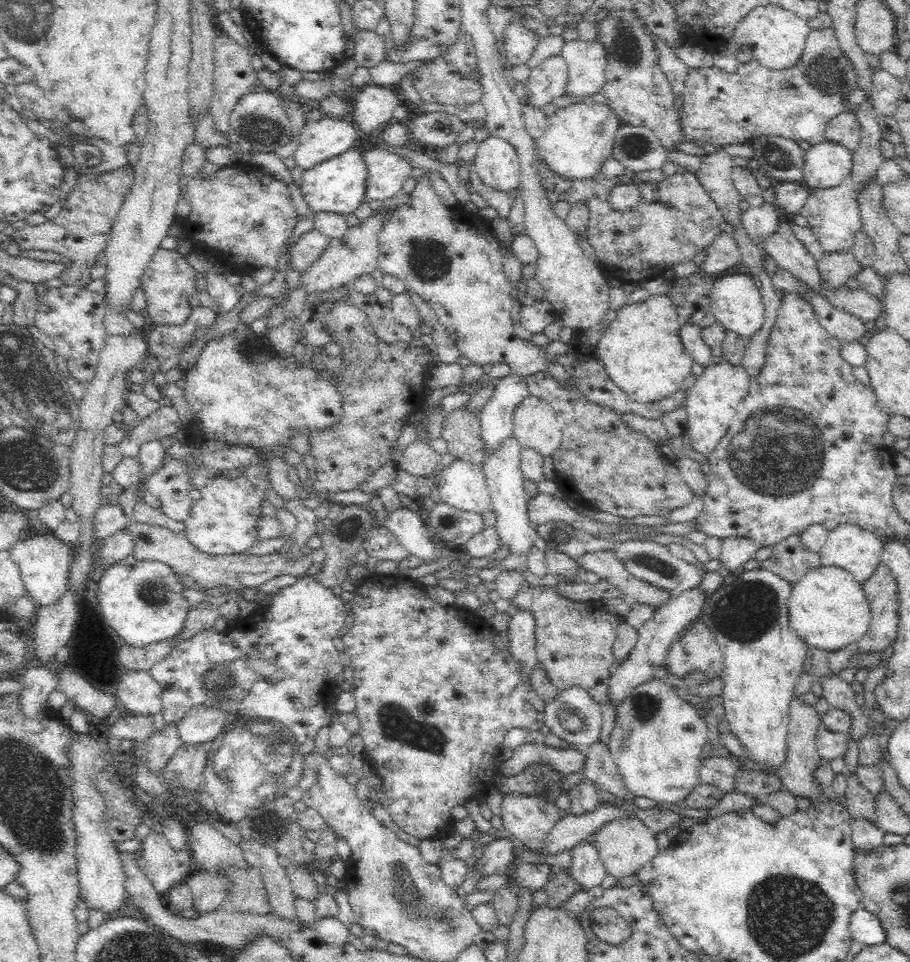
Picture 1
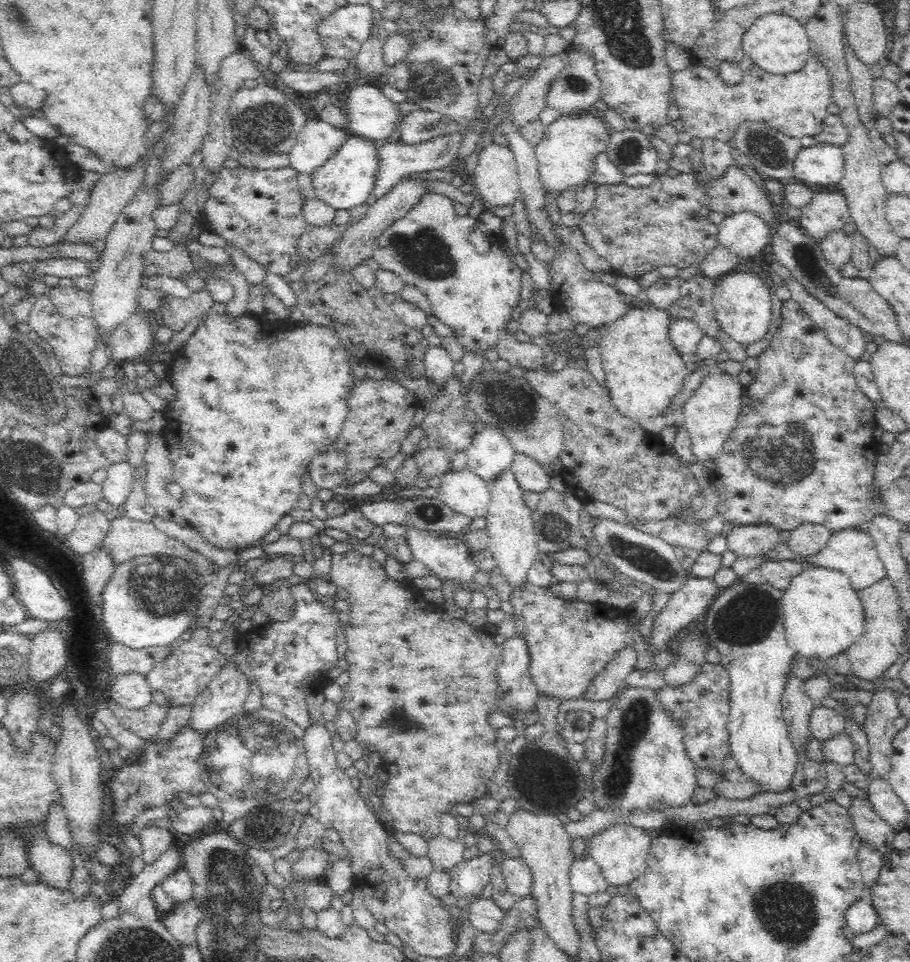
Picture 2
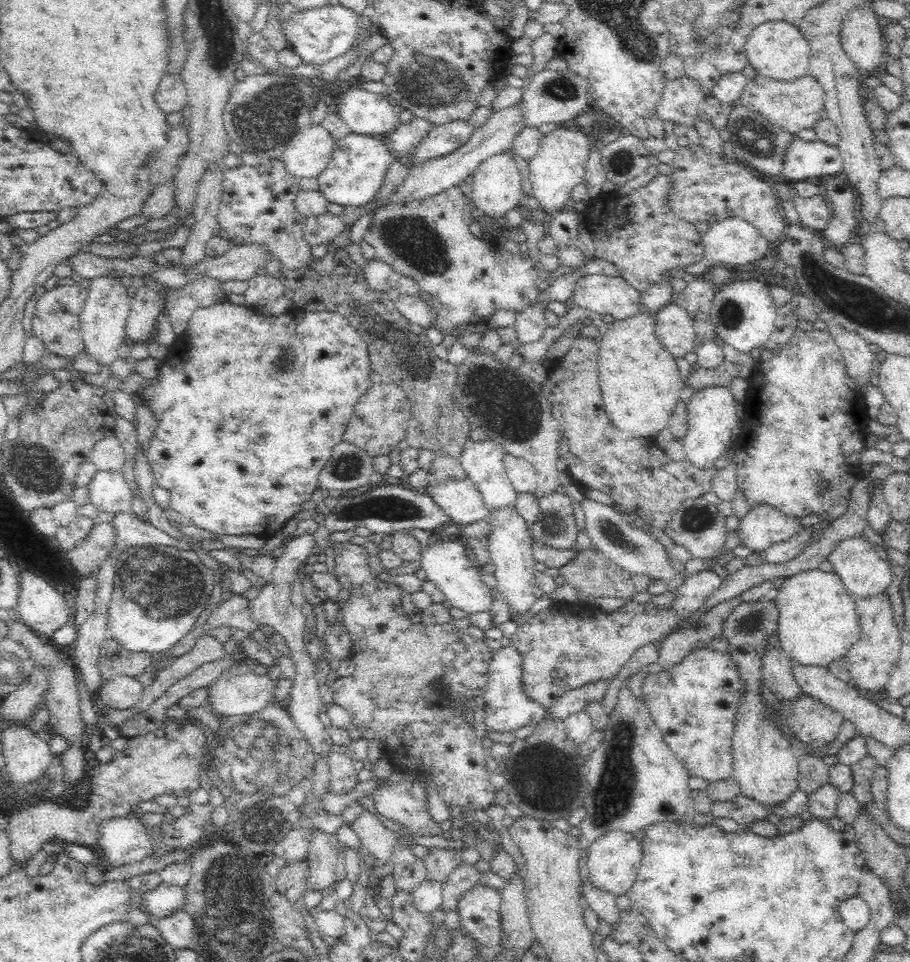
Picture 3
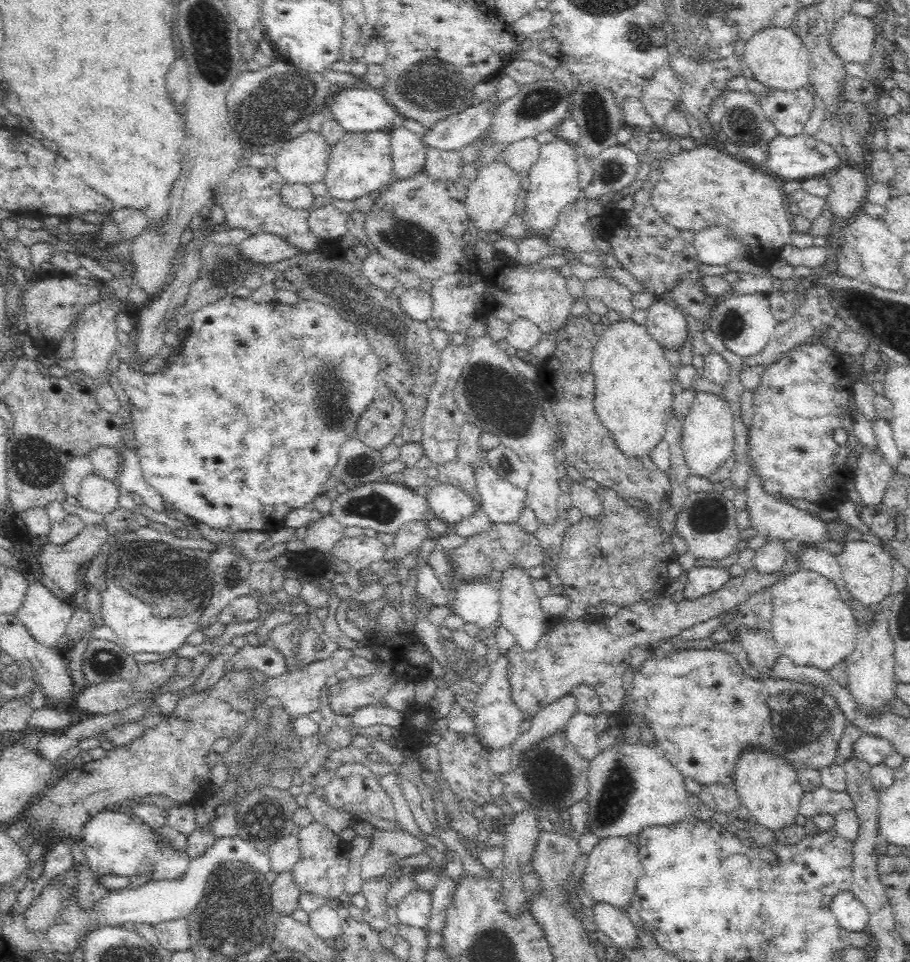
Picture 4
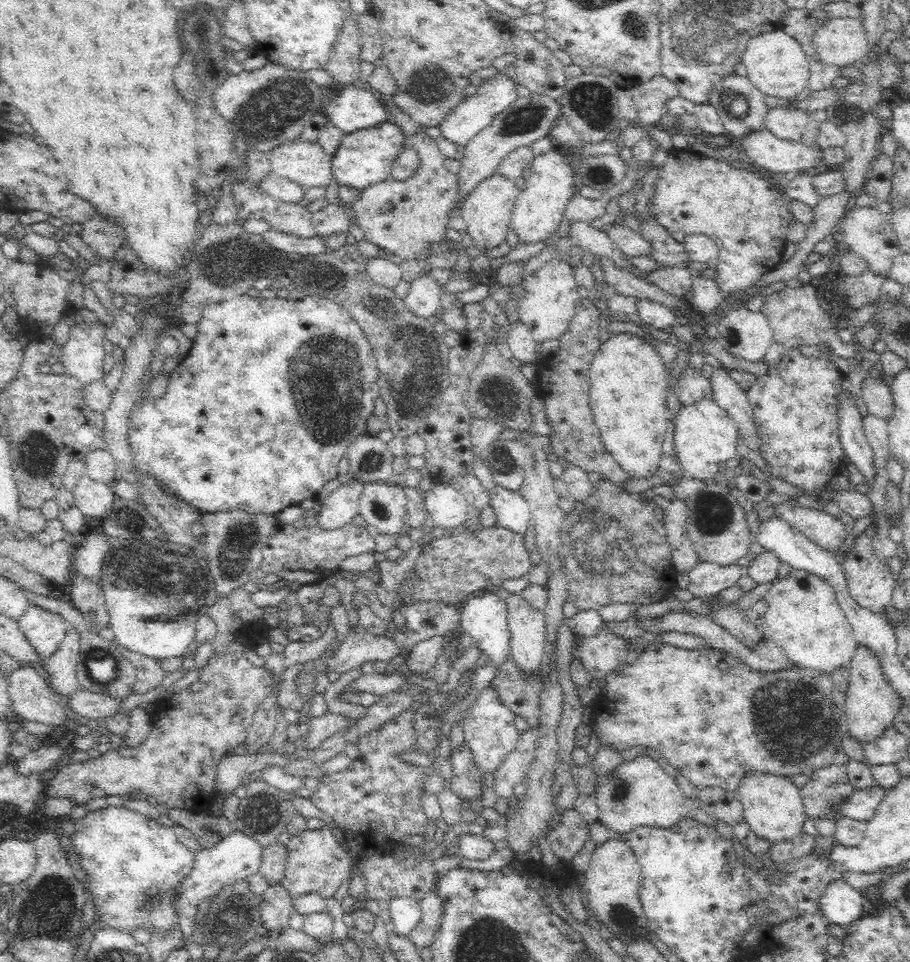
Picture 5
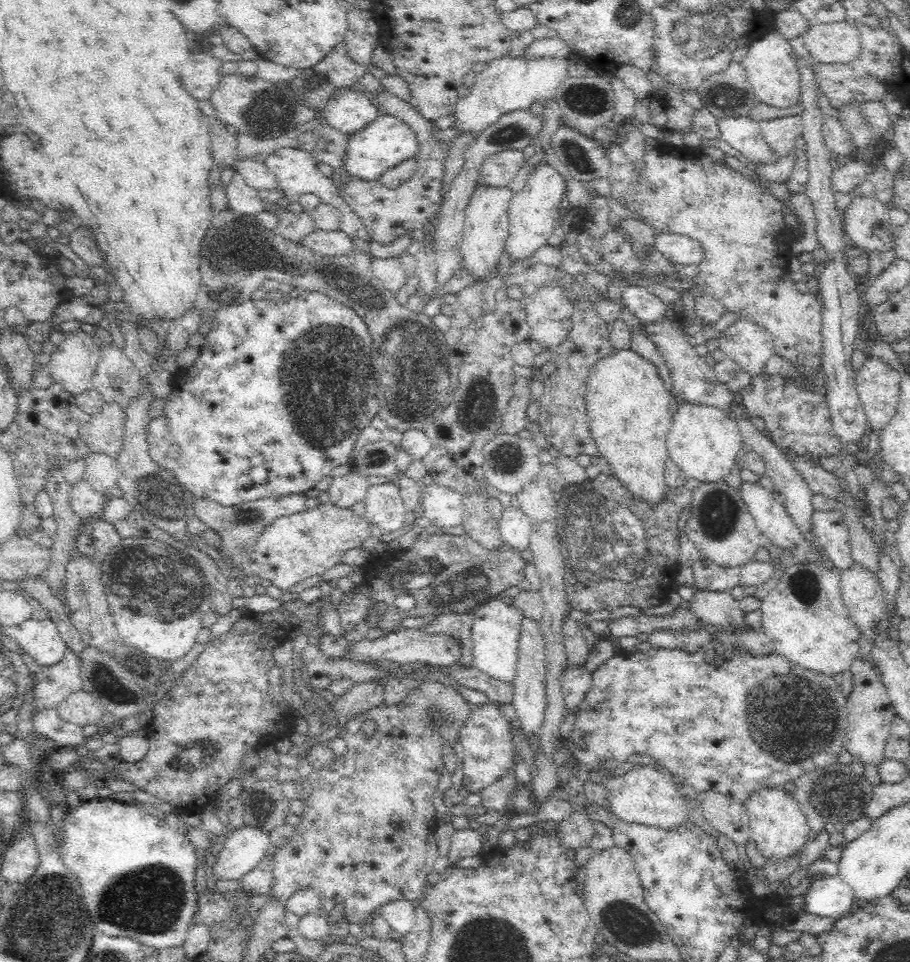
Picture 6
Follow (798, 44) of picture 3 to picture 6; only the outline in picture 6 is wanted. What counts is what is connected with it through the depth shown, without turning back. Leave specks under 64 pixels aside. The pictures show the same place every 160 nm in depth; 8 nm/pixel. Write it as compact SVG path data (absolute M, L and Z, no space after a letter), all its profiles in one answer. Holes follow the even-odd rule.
M779 30L767 31L756 41L749 44L748 53L743 58L743 67L757 102L774 106L774 108L788 108L798 105L800 100L800 74L795 66L792 46Z

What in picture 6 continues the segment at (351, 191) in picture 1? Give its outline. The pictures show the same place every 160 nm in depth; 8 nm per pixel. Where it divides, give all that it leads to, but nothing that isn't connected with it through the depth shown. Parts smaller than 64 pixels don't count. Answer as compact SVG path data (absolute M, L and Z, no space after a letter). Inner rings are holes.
M380 113L370 124L349 137L344 157L344 173L350 177L378 181L388 169L398 166L401 162L415 159L418 150L416 133L409 124L396 116Z

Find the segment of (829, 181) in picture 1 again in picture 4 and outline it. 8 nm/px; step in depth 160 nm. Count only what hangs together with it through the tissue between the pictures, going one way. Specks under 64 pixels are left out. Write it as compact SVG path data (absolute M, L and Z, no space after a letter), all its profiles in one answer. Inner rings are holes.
M778 133L768 142L764 164L770 168L770 172L775 174L774 176L781 182L801 181L823 175L828 170L836 170L844 164L838 159L834 147L833 144L816 140L812 135L807 135L806 133L793 137Z

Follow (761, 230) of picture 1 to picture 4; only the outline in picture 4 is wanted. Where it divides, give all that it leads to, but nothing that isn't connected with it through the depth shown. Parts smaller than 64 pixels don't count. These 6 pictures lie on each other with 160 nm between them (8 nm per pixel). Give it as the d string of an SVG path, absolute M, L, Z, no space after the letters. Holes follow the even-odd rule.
M708 227L695 232L692 246L699 262L708 266L728 264L740 252L744 252L744 243L728 237L722 227Z

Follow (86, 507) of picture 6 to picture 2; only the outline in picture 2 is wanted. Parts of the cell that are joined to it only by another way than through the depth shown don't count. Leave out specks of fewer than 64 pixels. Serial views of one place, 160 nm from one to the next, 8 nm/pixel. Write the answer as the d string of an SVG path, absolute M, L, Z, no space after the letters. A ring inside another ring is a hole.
M126 462L114 464L106 470L107 476L101 485L103 498L117 509L118 506L123 506L131 493L135 482L135 471Z

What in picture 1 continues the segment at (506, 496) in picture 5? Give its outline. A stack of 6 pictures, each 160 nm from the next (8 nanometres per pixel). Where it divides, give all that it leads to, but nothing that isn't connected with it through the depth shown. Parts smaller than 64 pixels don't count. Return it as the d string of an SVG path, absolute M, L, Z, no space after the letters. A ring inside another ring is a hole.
M511 373L496 383L494 394L478 417L485 447L482 465L494 451L502 448L501 439L513 437L512 414L523 398L529 395L524 377Z

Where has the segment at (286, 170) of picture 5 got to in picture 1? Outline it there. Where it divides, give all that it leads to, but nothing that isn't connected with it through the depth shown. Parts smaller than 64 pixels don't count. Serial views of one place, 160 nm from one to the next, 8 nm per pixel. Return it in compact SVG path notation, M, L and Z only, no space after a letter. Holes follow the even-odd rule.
M323 116L318 121L308 120L303 126L293 159L302 170L310 170L359 143L361 138L349 119Z

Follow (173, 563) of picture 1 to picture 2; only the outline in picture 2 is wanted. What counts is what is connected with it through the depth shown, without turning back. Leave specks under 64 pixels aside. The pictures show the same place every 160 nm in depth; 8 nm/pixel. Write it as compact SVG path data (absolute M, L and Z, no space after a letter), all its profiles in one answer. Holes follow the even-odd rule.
M122 514L110 520L109 525L110 528L108 528L107 536L103 539L103 542L100 542L98 550L106 550L109 553L110 559L112 559L112 563L115 565L122 564L122 562L130 560L130 558L141 555L167 558L174 556L189 560L191 564L195 564L195 569L199 572L199 576L202 576L200 579L204 579L205 583L211 579L210 572L214 572L217 569L216 564L208 561L202 554L190 550L180 541L168 538L163 531L156 529L154 520L146 522L135 521Z

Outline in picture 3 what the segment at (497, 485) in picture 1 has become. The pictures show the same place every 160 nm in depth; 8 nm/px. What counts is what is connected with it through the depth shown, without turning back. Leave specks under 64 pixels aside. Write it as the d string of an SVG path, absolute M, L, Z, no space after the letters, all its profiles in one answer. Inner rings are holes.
M504 507L488 513L487 517L491 532L486 542L489 546L489 556L496 565L495 578L497 579L496 591L500 598L506 602L510 614L510 620L514 620L517 626L523 625L528 619L529 610L544 592L537 585L535 579L535 563L532 557L531 532L526 521L518 515L515 508Z

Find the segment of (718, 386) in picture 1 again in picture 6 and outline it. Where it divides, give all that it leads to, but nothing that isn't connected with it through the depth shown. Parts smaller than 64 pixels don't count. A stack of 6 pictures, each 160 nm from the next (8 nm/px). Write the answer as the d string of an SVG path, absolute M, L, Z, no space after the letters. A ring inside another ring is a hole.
M681 402L678 410L673 411L666 445L668 455L687 478L696 479L700 484L714 483L724 480L738 465L743 437L735 420L722 410Z

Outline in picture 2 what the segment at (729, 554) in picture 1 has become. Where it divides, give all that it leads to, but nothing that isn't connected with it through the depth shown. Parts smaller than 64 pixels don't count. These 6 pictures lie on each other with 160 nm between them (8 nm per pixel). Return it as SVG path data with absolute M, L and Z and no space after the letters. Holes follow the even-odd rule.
M771 524L736 525L728 534L728 549L737 556L760 556L773 551L782 541L782 531Z

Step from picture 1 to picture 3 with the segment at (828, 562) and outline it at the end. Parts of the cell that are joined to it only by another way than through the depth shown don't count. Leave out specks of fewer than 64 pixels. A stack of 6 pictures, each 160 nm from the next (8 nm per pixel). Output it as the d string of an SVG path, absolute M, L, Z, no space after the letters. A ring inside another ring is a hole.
M862 536L844 540L838 549L830 554L829 561L834 565L835 573L840 577L844 588L855 598L869 599L884 594L890 586L892 572L888 561L878 556L876 550Z

